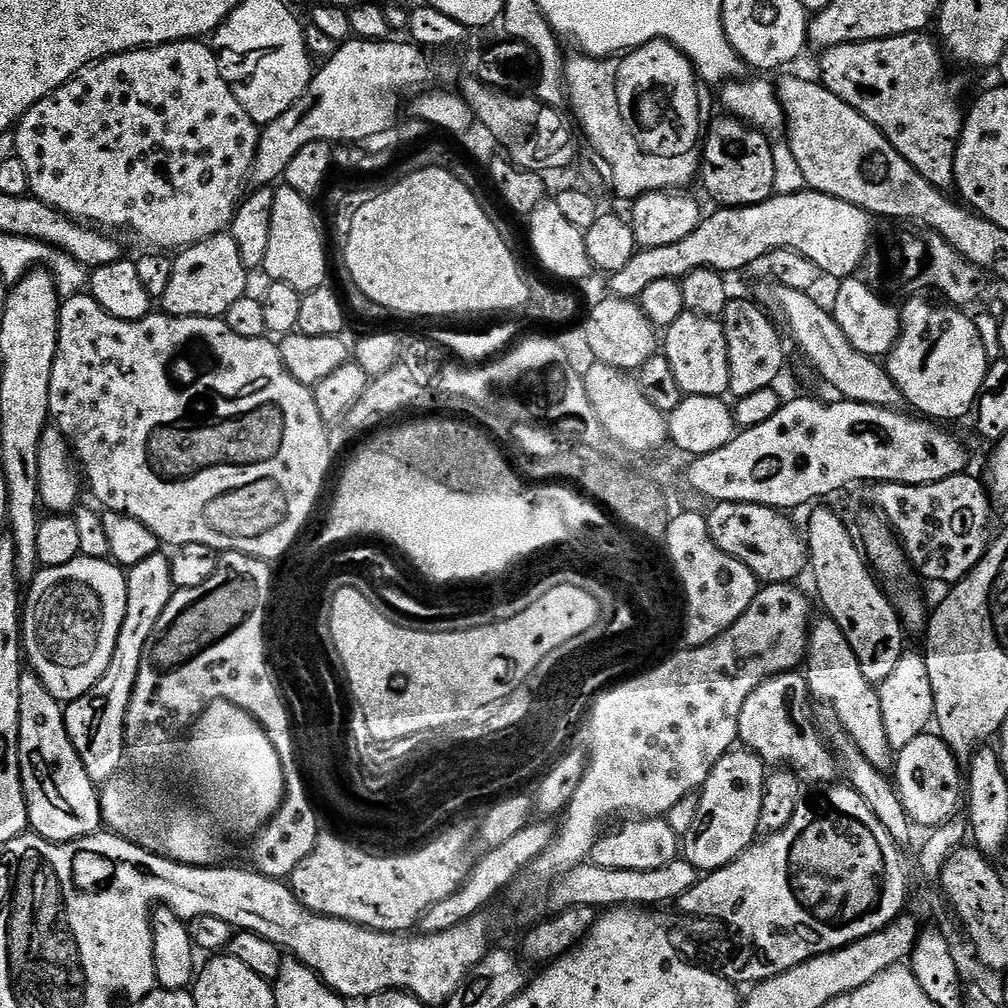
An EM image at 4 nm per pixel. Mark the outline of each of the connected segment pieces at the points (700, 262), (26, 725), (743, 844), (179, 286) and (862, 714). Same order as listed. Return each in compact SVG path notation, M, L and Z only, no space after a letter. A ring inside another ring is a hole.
M803 190L804 192L784 192L774 194L766 202L761 204L751 204L745 208L725 208L715 209L716 212L701 219L697 230L694 230L689 237L682 242L676 242L673 246L654 247L641 249L637 254L617 272L611 273L613 297L621 300L636 300L646 290L646 286L651 286L653 282L663 280L684 279L688 273L696 269L710 268L721 274L736 272L739 268L744 268L747 264L756 264L763 261L774 250L779 248L789 248L814 262L825 277L836 276L835 278L848 278L859 264L865 263L869 255L868 243L872 240L872 223L874 217L871 212L863 212L858 206L850 202L842 202L833 196L827 196L821 192Z
M24 670L20 673L20 781L24 784L24 797L28 803L28 822L35 835L48 840L52 844L68 844L72 840L81 840L101 831L100 794L97 785L93 784L90 774L86 774L86 766L78 758L74 746L70 742L70 734L66 730L64 708L61 701L54 698L42 686L35 672Z
M747 750L728 752L714 766L714 770L710 770L698 793L698 818L694 818L694 826L682 837L682 859L690 862L697 873L707 874L726 867L757 839L765 779L764 761Z
M230 234L211 236L197 244L183 249L172 261L170 286L166 286L166 294L162 298L163 311L170 316L215 316L223 317L224 313L238 302L249 291L249 269L245 268L242 256L238 254L238 244Z
M824 614L813 623L808 633L808 654L806 657L806 679L808 690L813 701L825 704L833 712L835 723L862 750L866 762L881 770L888 770L894 764L894 749L890 746L890 738L886 738L886 722L882 719L882 702L877 685L872 684L866 674L862 674L862 666L858 666L858 658L854 658L854 650L850 650L850 642L846 642L846 634L838 630L838 622Z

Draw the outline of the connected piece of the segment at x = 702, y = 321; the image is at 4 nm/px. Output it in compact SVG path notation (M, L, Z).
M684 311L663 333L662 355L670 362L674 378L685 396L723 397L730 386L726 330L719 319Z

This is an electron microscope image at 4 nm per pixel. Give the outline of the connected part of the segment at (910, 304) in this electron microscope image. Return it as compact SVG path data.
M916 296L913 300L908 300L905 304L902 304L900 336L896 340L896 345L894 345L892 351L889 352L886 357L886 367L888 369L888 373L890 374L890 378L898 386L898 390L901 394L903 394L905 401L907 401L909 405L913 404L913 406L917 408L915 411L919 413L921 417L931 418L936 422L948 422L944 420L960 420L967 414L967 412L969 415L969 413L975 409L976 399L982 390L982 382L986 378L986 374L988 373L988 365L990 363L990 353L984 345L983 338L980 336L980 331L977 328L977 321L975 319L971 320L971 318L964 313L967 311L961 310L956 306L949 306L947 303L944 304L931 304L930 301L923 300L920 296Z

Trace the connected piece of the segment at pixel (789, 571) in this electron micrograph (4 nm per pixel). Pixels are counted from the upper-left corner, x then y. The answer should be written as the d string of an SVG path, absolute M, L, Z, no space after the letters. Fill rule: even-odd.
M716 502L711 505L712 509L707 509L708 529L710 530L710 538L714 538L714 542L718 546L718 550L726 550L726 554L730 554L730 558L738 558L738 562L742 562L756 575L757 581L761 585L770 584L792 584L800 575L805 575L808 563L808 545L805 537L787 520L785 513L778 508L767 508L761 504L751 504L750 502Z

